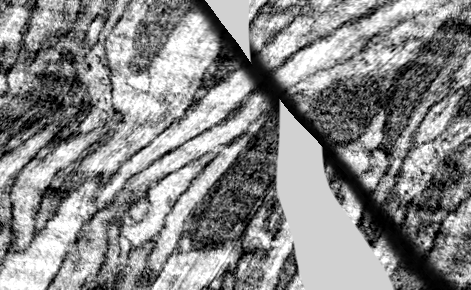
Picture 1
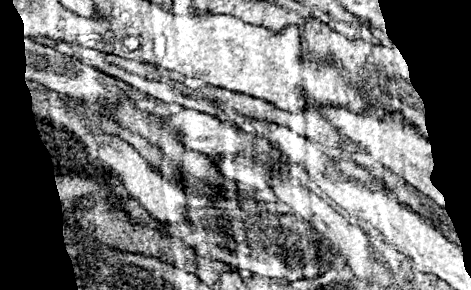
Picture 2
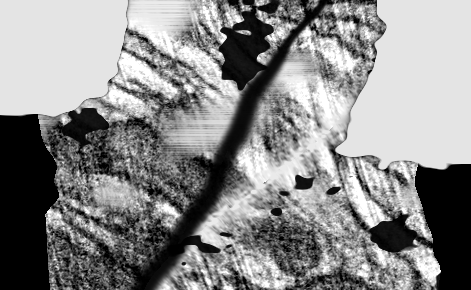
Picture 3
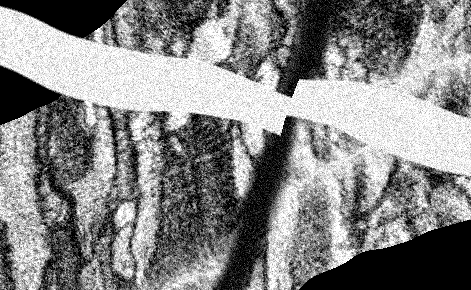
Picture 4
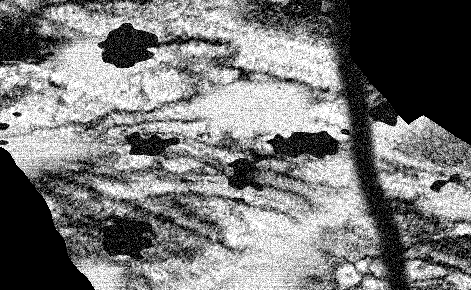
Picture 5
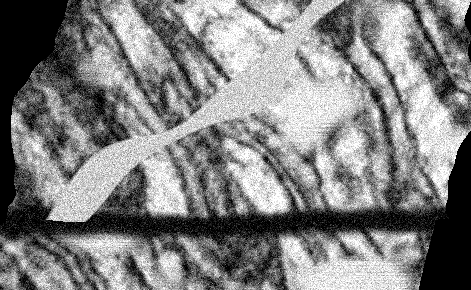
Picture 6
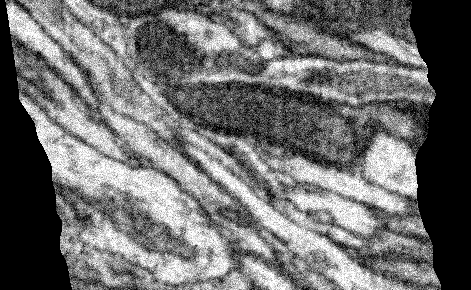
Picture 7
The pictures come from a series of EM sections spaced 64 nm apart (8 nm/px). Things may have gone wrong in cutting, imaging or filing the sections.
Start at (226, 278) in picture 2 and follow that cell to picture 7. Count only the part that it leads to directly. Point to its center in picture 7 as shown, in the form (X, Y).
(266, 47)

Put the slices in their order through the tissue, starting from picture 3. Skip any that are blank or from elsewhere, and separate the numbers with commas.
3, 7, 1, 4, 2, 6, 5

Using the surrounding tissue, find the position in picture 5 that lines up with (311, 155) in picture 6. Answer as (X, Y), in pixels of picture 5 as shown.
(265, 75)

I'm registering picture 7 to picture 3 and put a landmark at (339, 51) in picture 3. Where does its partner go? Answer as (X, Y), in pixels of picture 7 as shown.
(126, 251)

